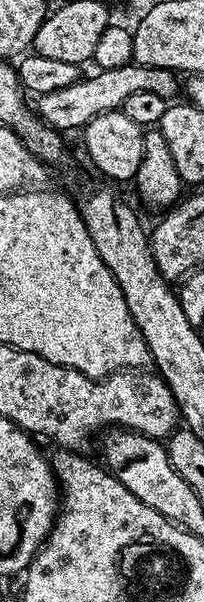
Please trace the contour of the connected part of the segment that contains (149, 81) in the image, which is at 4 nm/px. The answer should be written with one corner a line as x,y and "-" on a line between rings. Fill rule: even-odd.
128,63
122,68
100,70
96,75
87,79
80,79
69,87
59,88
58,91
46,92
35,99
34,110
45,125
59,132
66,130
79,131
90,120
104,111
121,109
127,96
132,96
138,91
156,92
158,96
173,99
174,94
179,93
180,82
177,75
170,70
154,68
153,66
140,66
136,63

